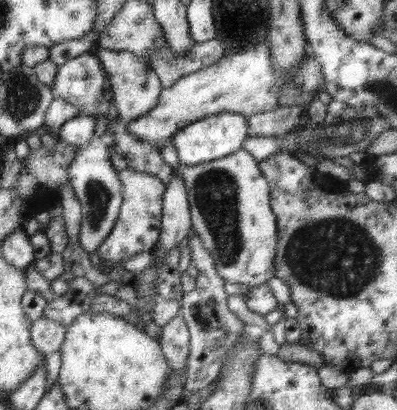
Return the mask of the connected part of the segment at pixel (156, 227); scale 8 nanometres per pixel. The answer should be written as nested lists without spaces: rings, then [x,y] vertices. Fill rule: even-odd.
[[[125,169],[118,175],[123,185],[123,202],[113,230],[96,250],[103,263],[128,260],[140,252],[150,253],[161,236],[165,184],[148,172]]]

